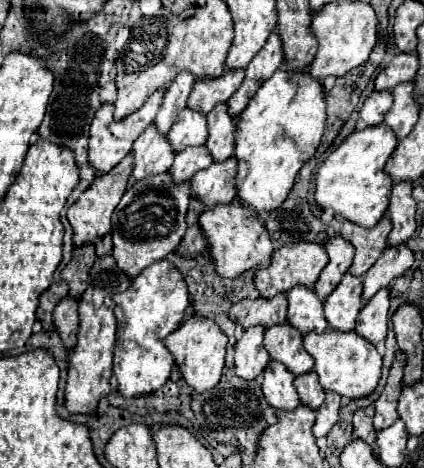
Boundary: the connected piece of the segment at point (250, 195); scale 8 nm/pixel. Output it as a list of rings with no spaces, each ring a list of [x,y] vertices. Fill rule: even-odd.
[[[278,69],[268,81],[262,83],[262,87],[256,91],[256,95],[250,99],[248,107],[240,113],[238,121],[238,133],[236,133],[236,159],[238,159],[238,199],[258,215],[264,211],[272,211],[284,203],[288,197],[294,179],[302,165],[314,157],[322,133],[326,125],[326,97],[324,87],[318,79],[314,79],[308,71],[296,71],[288,73],[286,69]]]

